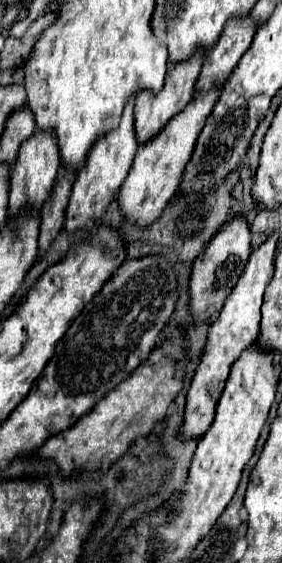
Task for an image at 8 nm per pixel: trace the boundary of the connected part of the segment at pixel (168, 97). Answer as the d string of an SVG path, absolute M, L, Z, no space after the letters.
M190 59L190 63L182 63L182 67L174 67L174 71L168 71L164 87L158 95L138 95L134 105L134 129L140 145L152 141L166 127L166 123L178 113L182 113L184 107L192 101L194 79L198 79L200 67L202 67L202 59Z

